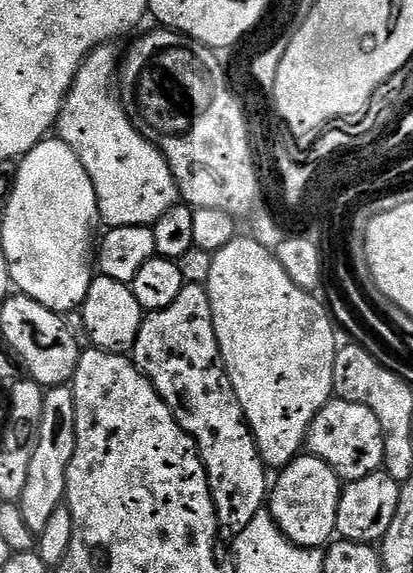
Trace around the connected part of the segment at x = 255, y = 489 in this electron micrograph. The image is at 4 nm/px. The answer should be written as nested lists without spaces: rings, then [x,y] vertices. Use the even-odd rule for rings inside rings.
[[[185,283],[183,290],[179,290],[179,298],[175,298],[175,302],[167,306],[167,310],[148,313],[139,326],[139,334],[131,349],[131,359],[138,370],[153,383],[182,430],[197,443],[197,452],[201,455],[209,479],[211,498],[215,502],[218,529],[222,533],[230,532],[230,537],[238,536],[266,507],[271,484],[268,479],[265,481],[265,463],[261,460],[253,432],[243,414],[243,406],[239,406],[239,398],[231,386],[229,375],[225,372],[225,364],[221,360],[208,287],[204,284]]]

